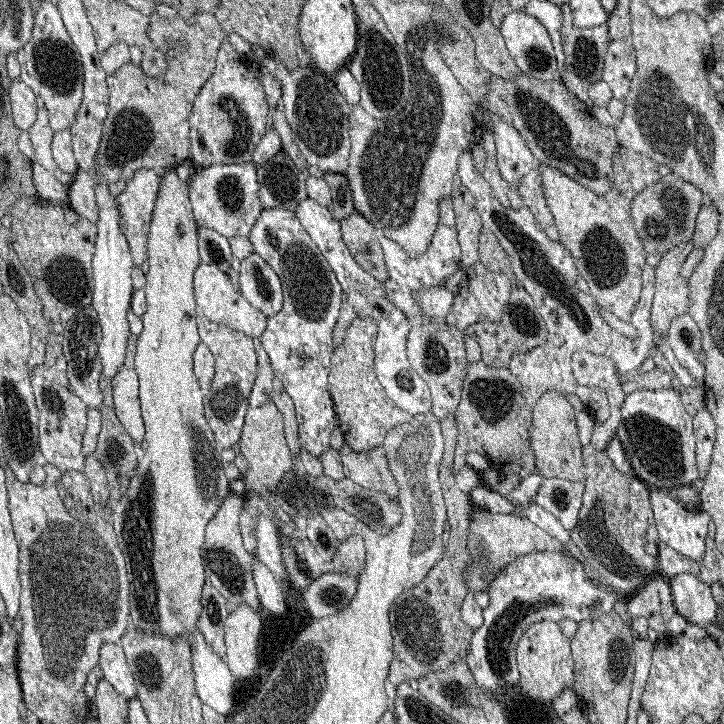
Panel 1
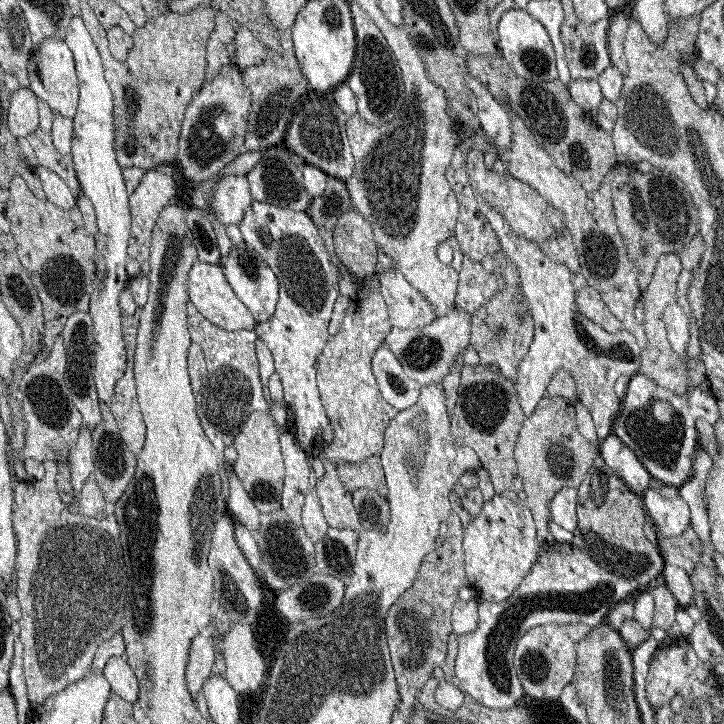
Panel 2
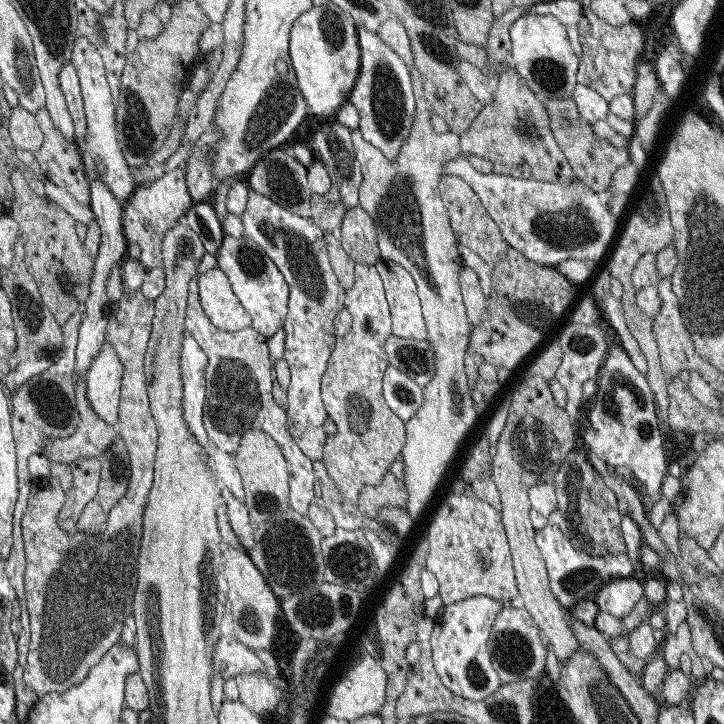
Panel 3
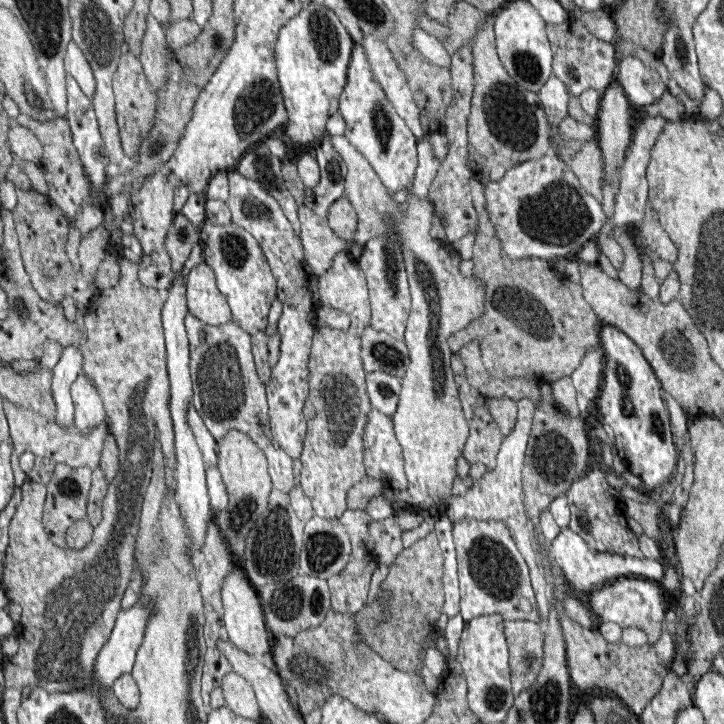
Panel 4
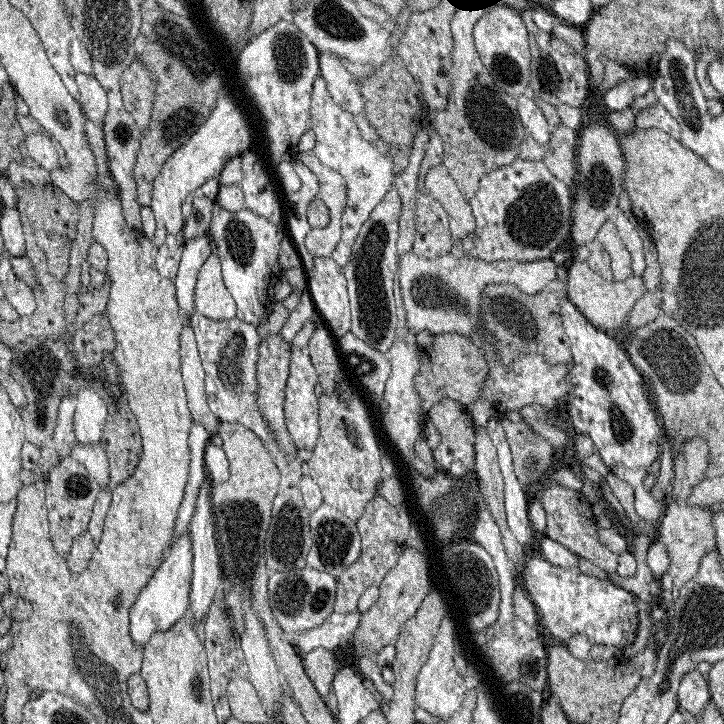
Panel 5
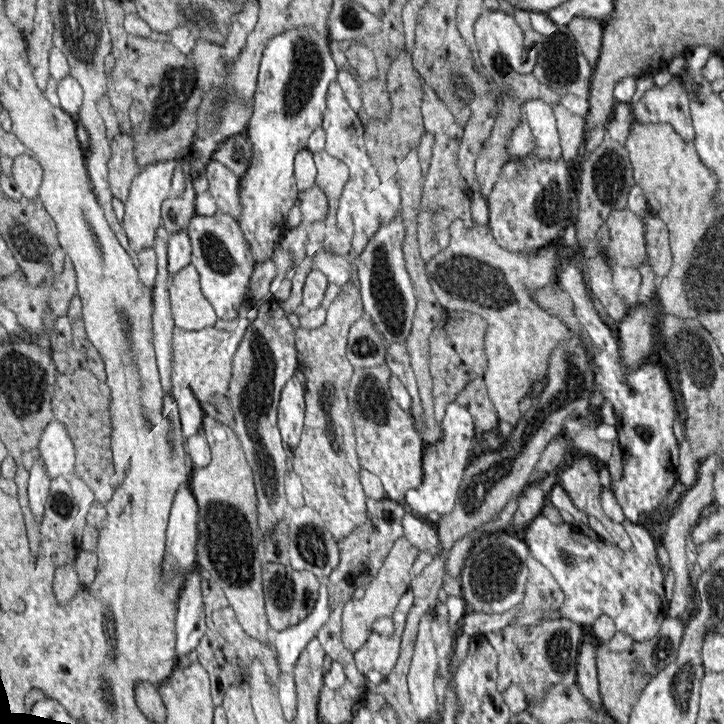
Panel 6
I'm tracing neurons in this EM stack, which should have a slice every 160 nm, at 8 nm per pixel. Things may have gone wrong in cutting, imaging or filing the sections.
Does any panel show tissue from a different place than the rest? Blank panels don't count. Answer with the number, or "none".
none

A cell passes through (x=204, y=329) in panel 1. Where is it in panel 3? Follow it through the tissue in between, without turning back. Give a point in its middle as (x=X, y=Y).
(x=239, y=389)

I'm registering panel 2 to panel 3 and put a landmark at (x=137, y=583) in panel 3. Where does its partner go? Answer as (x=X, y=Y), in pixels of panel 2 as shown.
(x=128, y=578)

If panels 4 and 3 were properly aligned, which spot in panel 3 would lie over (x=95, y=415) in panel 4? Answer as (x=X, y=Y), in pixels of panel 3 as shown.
(x=103, y=419)

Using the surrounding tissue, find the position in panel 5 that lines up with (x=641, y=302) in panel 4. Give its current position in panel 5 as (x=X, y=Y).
(x=632, y=306)

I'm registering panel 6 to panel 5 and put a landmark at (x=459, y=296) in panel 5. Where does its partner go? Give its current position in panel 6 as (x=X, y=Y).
(x=482, y=282)

